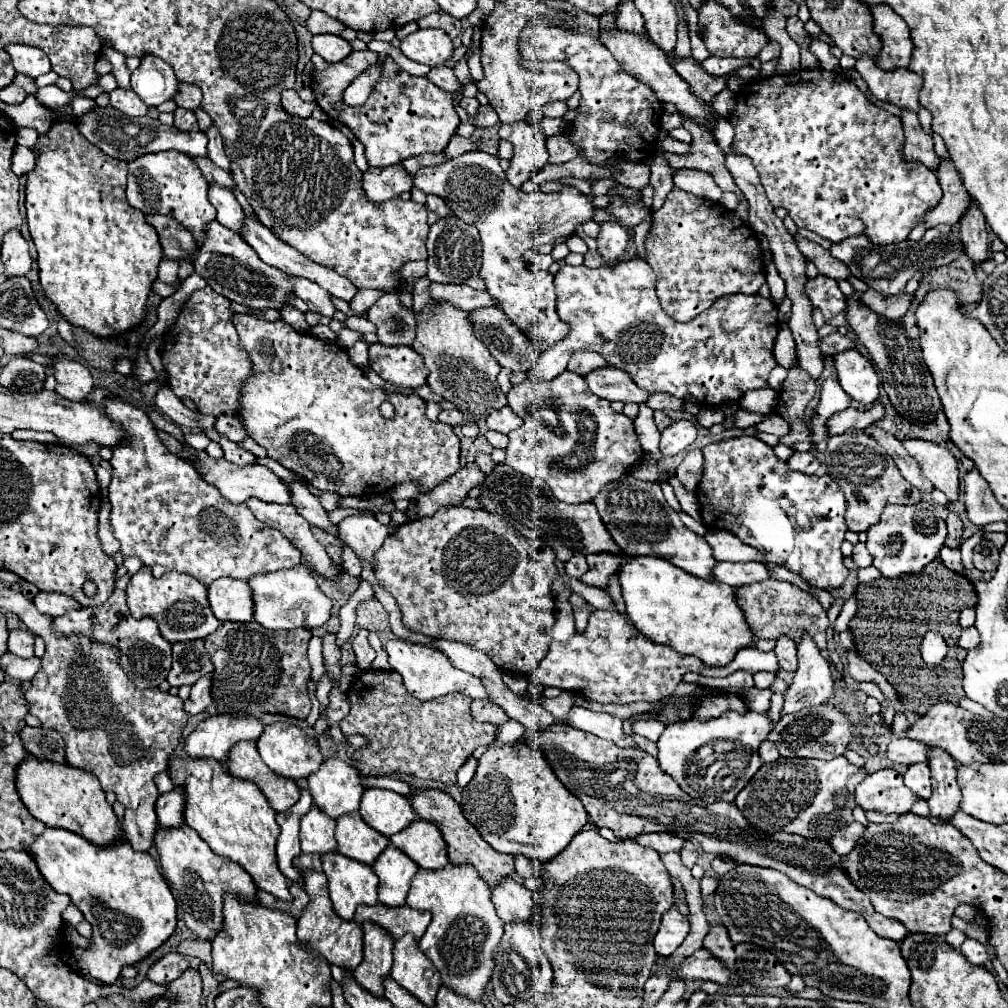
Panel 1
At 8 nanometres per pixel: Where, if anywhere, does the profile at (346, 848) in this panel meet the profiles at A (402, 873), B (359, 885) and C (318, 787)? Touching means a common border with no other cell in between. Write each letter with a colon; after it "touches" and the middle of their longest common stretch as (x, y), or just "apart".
A: touches (379, 854)
B: touches (352, 858)
C: touches (346, 814)

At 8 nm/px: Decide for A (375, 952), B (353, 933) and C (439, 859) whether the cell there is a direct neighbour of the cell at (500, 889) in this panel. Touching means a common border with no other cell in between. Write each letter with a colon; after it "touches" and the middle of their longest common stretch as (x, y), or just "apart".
A: apart
B: apart
C: apart

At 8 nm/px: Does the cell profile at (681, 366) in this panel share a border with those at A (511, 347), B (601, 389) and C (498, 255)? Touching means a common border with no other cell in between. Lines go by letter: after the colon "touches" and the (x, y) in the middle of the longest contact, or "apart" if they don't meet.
A: touches (536, 360)
B: touches (629, 377)
C: touches (558, 315)

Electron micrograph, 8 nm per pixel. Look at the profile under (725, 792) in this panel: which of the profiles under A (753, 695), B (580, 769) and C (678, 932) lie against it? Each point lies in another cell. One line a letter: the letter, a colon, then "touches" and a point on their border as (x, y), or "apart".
A: touches (756, 710)
B: touches (685, 791)
C: apart

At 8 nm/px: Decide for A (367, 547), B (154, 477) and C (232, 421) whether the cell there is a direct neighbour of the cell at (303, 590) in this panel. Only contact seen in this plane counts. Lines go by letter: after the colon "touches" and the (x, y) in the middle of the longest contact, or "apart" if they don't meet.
A: apart
B: touches (274, 571)
C: apart

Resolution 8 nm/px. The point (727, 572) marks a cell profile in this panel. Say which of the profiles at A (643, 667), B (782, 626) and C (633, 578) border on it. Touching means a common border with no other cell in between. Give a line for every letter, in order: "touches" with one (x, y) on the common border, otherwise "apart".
A: apart
B: touches (752, 582)
C: touches (724, 583)

